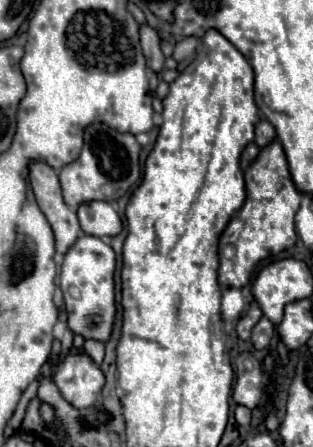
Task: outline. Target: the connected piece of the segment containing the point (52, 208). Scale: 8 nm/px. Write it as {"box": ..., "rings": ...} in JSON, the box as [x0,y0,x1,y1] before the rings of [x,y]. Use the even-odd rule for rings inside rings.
{"box":[30,162,80,254],"rings":[[[34,162],[30,166],[30,184],[40,210],[52,226],[56,236],[56,252],[66,254],[66,250],[76,242],[80,234],[80,224],[76,210],[62,200],[60,182],[56,172],[44,162]]]}

